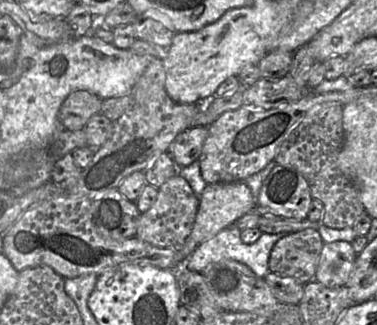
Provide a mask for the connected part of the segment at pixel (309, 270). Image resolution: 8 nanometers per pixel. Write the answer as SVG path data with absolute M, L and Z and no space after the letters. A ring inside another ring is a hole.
M317 229L286 234L273 247L270 272L294 278L301 284L314 280L324 241Z

